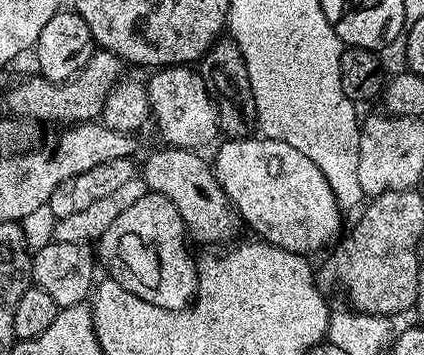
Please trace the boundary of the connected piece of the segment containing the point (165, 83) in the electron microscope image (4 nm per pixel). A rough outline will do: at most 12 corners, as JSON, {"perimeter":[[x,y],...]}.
{"perimeter":[[191,65],[146,80],[162,142],[186,151],[221,135],[218,105]]}

